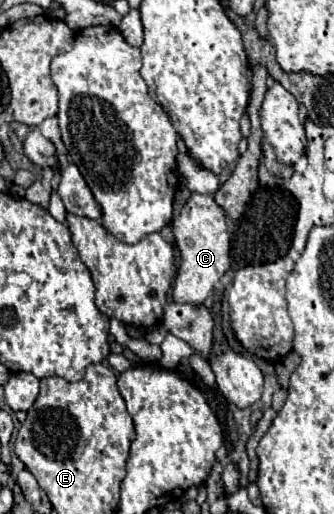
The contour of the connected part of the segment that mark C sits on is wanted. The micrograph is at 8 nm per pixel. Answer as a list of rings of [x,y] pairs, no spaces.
[[[191,194],[171,228],[181,254],[181,264],[173,284],[173,302],[203,304],[215,284],[229,270],[229,226],[225,210],[209,194]]]

